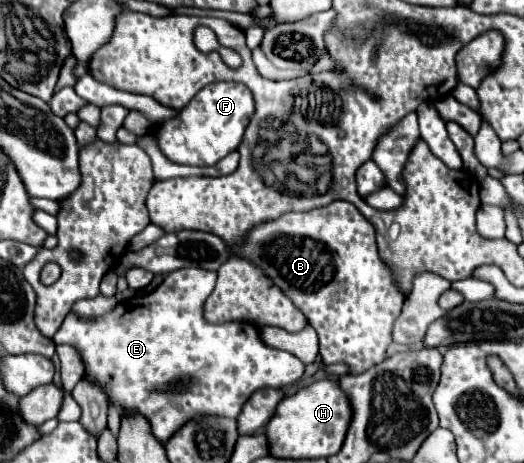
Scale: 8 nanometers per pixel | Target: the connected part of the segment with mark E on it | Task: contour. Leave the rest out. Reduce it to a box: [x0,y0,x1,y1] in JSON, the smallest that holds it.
[53,266,305,444]

